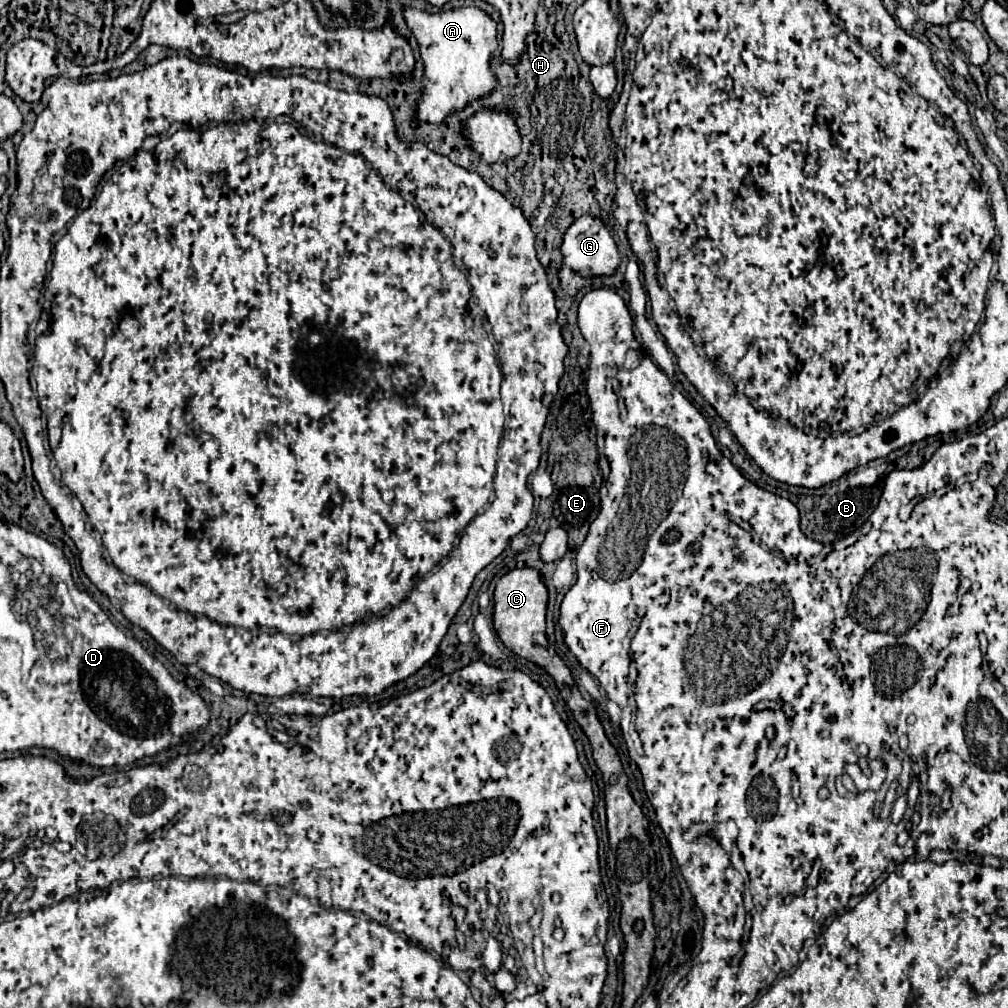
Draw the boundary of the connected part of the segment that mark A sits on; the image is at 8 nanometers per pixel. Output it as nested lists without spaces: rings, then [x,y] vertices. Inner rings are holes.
[[[417,7],[403,9],[405,23],[419,43],[423,59],[423,89],[415,103],[415,119],[441,125],[445,117],[465,109],[471,101],[491,95],[497,89],[497,75],[491,71],[491,59],[497,49],[497,23],[479,7],[457,7],[429,13]]]

